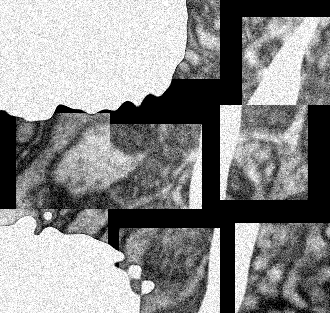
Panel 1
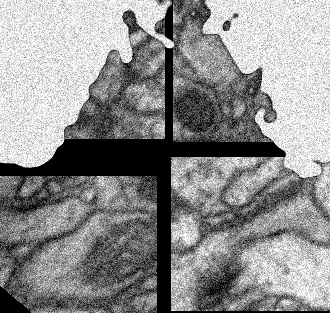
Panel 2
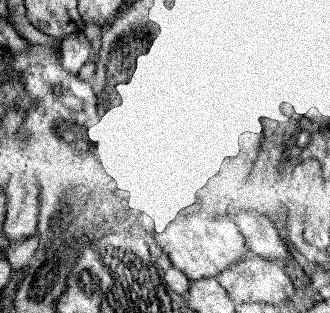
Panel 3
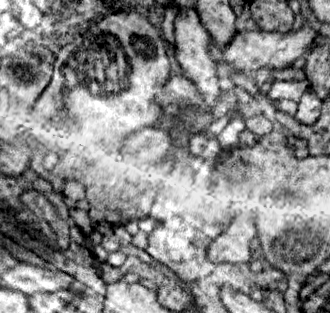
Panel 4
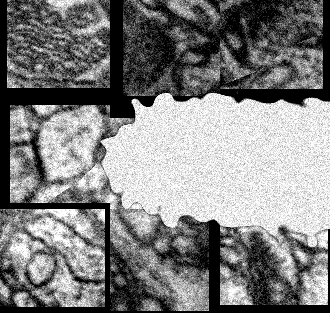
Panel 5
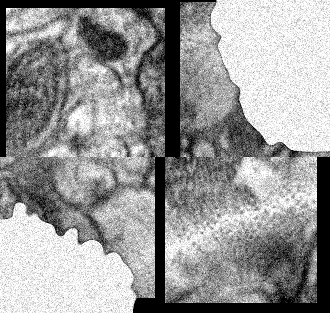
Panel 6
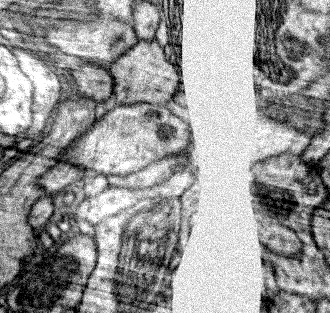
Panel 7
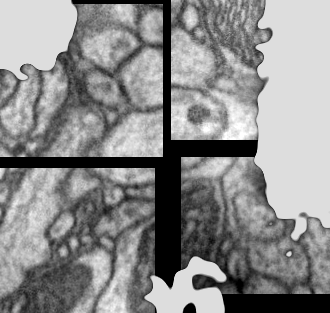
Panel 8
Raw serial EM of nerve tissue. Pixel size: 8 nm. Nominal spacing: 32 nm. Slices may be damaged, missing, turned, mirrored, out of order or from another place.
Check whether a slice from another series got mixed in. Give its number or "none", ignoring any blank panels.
4

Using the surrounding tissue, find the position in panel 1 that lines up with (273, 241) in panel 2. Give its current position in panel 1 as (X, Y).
(80, 145)

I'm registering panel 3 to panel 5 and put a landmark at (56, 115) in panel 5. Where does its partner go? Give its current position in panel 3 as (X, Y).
(178, 267)

